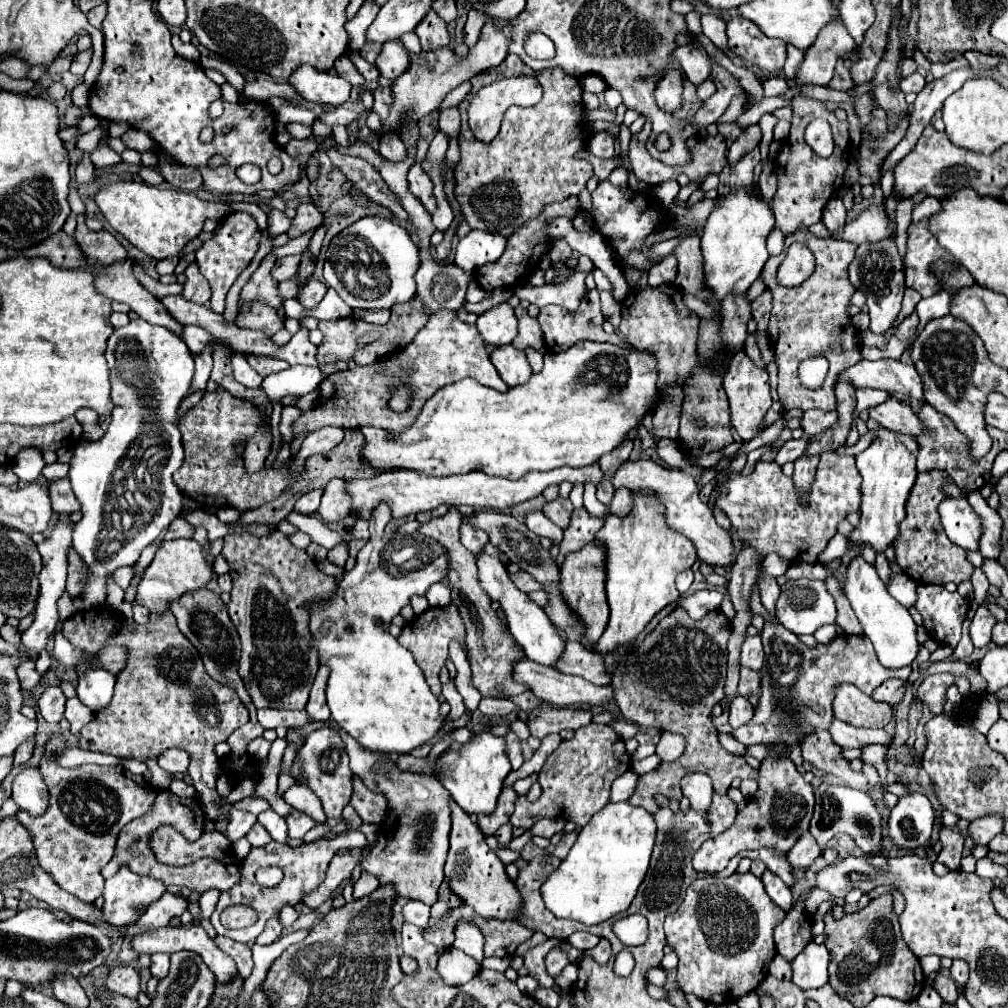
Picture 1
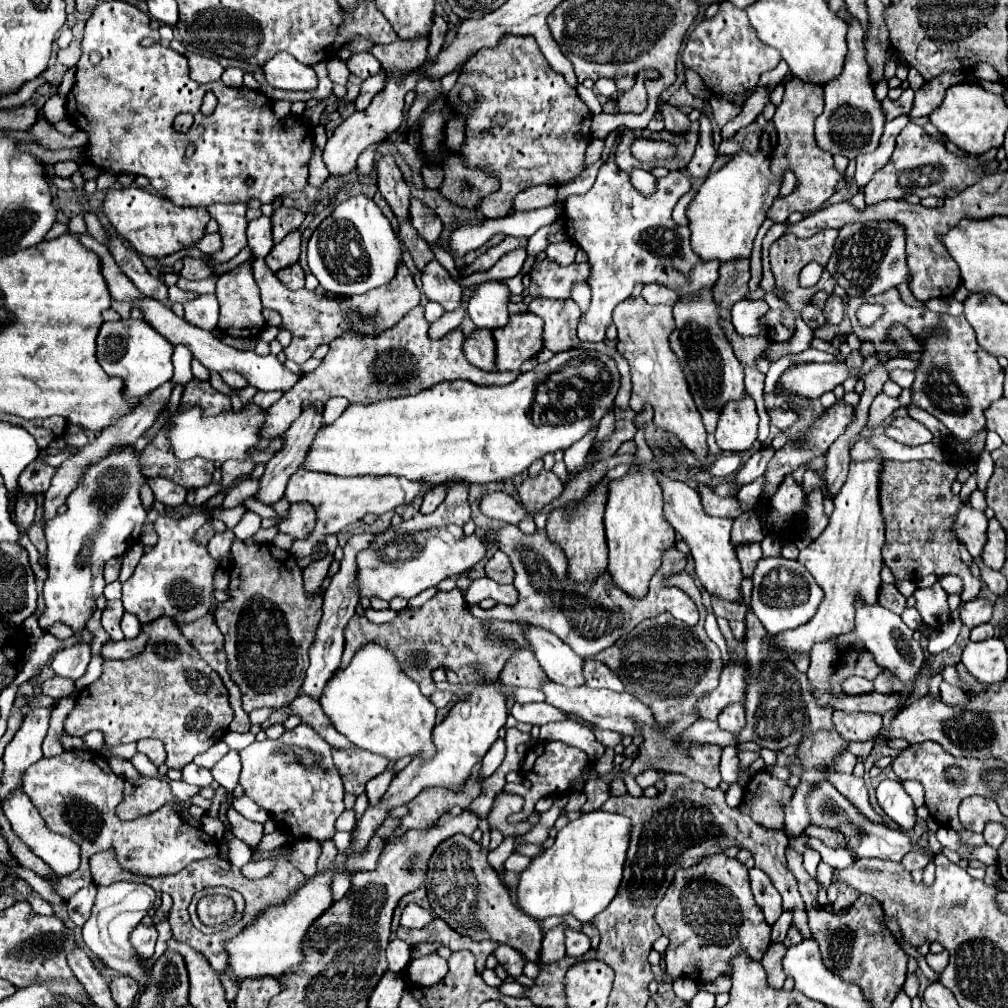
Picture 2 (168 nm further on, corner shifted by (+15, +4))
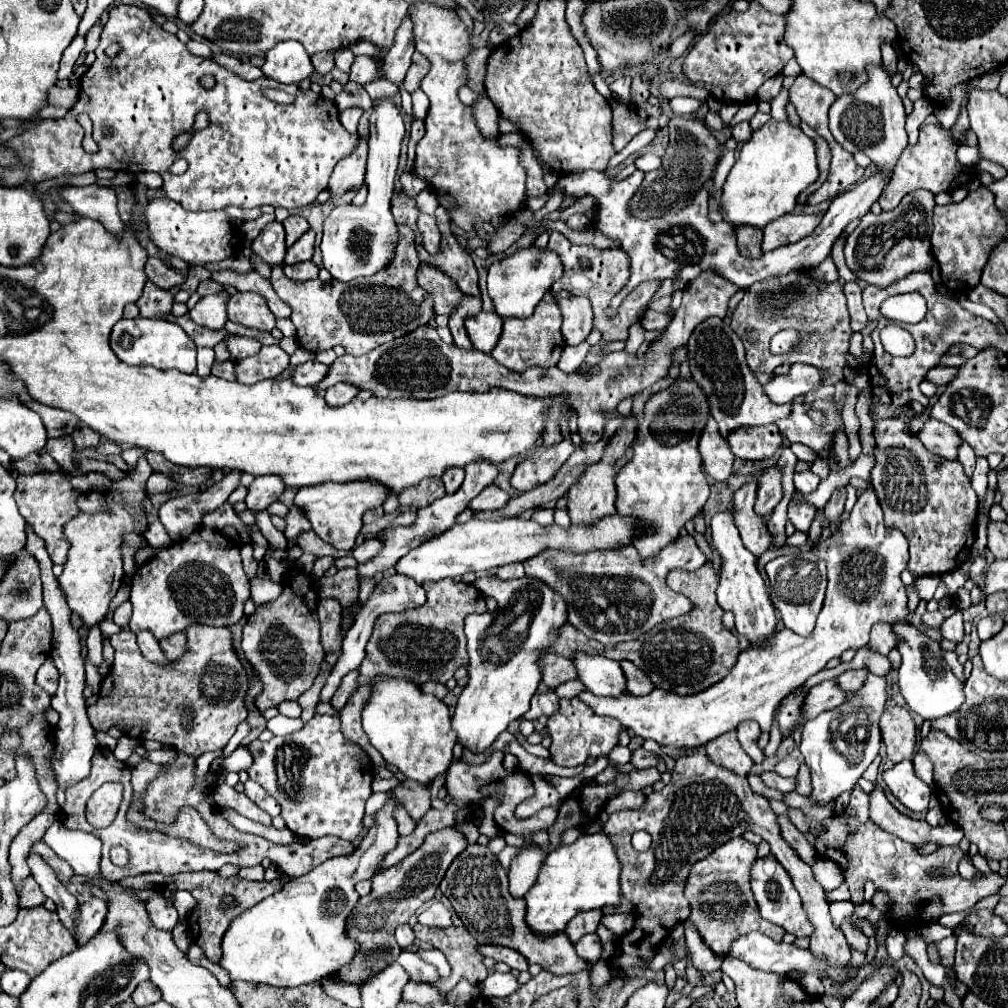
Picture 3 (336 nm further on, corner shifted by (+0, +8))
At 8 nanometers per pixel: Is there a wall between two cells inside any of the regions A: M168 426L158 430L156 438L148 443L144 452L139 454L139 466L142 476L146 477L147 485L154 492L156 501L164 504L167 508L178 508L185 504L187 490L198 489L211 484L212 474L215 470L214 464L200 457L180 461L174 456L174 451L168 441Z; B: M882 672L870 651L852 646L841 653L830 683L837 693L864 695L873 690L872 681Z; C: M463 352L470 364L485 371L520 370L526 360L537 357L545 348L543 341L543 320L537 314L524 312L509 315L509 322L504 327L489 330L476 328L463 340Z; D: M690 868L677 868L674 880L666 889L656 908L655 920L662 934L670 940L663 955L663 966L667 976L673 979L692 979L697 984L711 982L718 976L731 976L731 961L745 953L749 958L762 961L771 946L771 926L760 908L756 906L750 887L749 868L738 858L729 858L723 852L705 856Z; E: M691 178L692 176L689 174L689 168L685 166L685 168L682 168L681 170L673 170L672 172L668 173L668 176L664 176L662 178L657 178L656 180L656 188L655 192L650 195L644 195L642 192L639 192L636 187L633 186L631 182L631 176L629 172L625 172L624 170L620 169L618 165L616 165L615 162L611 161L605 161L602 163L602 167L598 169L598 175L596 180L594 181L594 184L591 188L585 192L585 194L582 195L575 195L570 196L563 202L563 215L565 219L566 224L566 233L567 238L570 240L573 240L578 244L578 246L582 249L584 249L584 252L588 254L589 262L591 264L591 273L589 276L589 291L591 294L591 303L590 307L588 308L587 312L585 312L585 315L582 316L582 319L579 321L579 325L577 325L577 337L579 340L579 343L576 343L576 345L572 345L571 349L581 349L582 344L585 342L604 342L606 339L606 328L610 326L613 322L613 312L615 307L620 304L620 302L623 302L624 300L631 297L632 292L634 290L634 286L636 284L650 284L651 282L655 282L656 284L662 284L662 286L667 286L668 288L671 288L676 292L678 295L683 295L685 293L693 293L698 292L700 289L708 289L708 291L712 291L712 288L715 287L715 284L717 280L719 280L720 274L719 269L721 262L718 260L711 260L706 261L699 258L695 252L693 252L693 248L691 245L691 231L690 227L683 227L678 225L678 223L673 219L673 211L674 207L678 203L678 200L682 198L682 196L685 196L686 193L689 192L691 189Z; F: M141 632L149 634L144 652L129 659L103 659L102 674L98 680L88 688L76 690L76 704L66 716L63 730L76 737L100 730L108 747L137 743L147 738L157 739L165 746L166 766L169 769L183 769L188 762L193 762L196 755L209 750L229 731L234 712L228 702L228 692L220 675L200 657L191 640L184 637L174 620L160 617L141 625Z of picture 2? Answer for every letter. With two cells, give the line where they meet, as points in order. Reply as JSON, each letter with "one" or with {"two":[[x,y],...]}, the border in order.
{"A":{"two":[[146,479],[152,476],[165,477],[175,481],[186,491]]},"B":{"two":[[871,681],[860,675],[849,675],[840,684],[841,692]]},"C":{"two":[[492,330],[491,336],[494,340],[495,348],[494,367],[497,370]]},"D":"one","E":"one","F":"one"}

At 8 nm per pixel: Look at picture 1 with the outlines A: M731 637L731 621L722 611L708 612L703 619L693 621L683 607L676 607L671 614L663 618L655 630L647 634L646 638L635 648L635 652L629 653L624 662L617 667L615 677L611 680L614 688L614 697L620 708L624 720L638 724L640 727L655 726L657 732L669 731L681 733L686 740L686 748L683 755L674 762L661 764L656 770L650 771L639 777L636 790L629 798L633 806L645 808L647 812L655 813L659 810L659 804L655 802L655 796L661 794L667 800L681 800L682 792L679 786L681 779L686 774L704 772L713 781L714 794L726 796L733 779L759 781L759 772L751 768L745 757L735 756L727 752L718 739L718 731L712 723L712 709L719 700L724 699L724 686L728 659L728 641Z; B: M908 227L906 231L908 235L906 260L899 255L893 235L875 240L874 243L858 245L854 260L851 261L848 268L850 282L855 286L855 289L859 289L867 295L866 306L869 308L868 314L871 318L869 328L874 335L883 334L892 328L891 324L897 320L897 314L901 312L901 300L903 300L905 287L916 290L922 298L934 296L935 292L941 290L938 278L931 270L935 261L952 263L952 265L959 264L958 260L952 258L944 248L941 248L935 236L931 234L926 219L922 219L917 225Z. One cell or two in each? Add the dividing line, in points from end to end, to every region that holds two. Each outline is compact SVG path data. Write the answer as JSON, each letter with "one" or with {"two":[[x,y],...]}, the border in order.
{"A":"one","B":{"two":[[906,260],[903,265],[904,284],[906,286]]}}

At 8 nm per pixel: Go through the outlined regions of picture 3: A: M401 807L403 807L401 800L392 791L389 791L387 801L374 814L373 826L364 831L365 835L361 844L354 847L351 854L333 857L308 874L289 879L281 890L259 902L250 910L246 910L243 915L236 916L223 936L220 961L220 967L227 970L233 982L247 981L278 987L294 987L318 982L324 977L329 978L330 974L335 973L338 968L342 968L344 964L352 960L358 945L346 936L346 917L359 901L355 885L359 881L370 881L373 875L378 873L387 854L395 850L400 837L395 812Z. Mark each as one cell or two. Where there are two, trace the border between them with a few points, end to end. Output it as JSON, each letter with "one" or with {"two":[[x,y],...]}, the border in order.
{"A":"one"}

